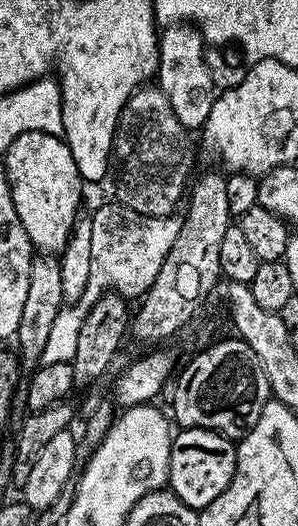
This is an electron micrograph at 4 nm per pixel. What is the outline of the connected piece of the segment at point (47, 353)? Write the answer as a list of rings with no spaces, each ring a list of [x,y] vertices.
[[[118,201],[111,202],[104,203],[96,212],[91,212],[90,281],[86,281],[82,297],[71,305],[61,307],[54,317],[50,337],[40,355],[41,364],[71,363],[78,349],[78,333],[82,329],[82,321],[86,321],[90,309],[105,292],[123,295],[128,301],[143,297],[148,292],[148,287],[154,285],[154,277],[158,277],[158,269],[162,269],[166,253],[170,253],[170,245],[174,245],[178,238],[181,220],[179,214],[139,215]]]

